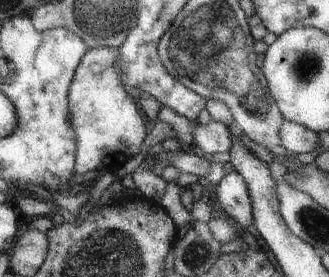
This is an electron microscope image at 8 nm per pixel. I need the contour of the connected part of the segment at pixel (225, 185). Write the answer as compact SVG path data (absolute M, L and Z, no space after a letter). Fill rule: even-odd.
M231 172L224 176L215 186L217 200L221 204L222 213L231 221L248 228L254 224L254 201L248 181L241 174Z

